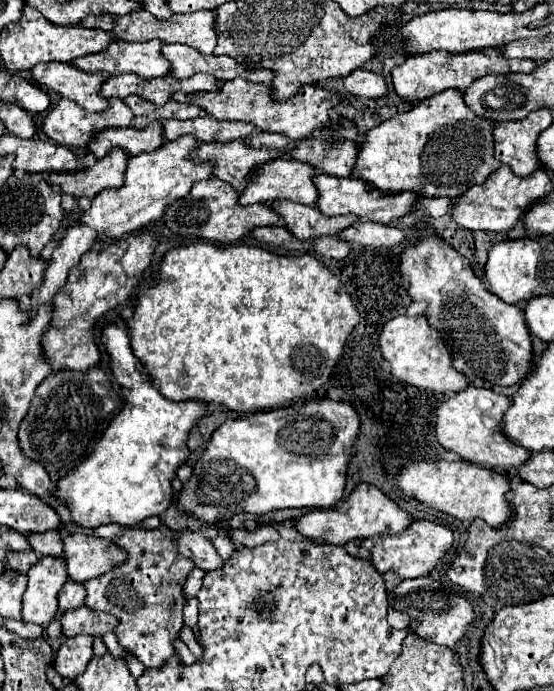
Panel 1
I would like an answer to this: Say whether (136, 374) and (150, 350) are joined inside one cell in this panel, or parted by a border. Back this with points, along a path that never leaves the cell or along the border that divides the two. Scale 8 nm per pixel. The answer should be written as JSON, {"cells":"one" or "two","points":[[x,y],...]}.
{"cells":"two","points":[[130,335],[133,353],[149,370],[154,382],[157,383],[161,395],[164,395],[171,401],[193,400],[208,404]]}

